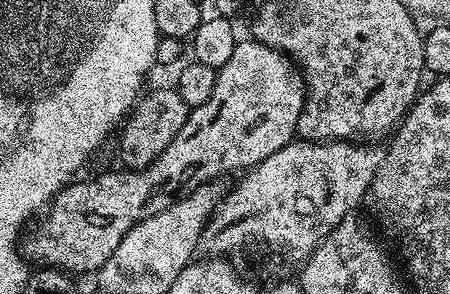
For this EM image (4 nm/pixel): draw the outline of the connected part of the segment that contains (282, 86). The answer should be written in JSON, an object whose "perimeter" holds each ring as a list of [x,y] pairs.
{"perimeter":[[[255,39],[247,40],[237,40],[234,55],[230,55],[230,63],[216,70],[214,95],[210,95],[206,103],[195,106],[189,112],[182,131],[174,135],[170,147],[166,147],[166,151],[162,151],[162,155],[158,155],[154,163],[150,163],[145,169],[120,167],[117,168],[117,173],[104,173],[97,181],[73,180],[71,185],[67,185],[52,198],[43,216],[23,234],[23,256],[29,262],[40,261],[36,263],[62,269],[69,275],[95,274],[106,263],[106,259],[114,255],[114,250],[118,248],[118,243],[122,243],[126,231],[130,231],[130,227],[134,227],[142,219],[158,215],[158,211],[170,207],[177,200],[181,192],[179,189],[183,185],[207,185],[208,182],[217,180],[221,176],[219,173],[232,173],[235,169],[247,171],[262,163],[262,159],[274,155],[274,151],[289,145],[296,137],[298,115],[302,115],[304,106],[304,74],[287,53],[280,53]]]}

